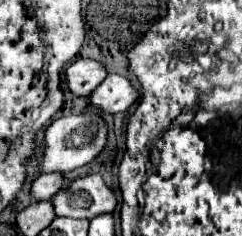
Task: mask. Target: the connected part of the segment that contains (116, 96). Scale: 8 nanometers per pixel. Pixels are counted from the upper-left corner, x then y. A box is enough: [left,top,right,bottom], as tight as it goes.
[87,75,139,113]

